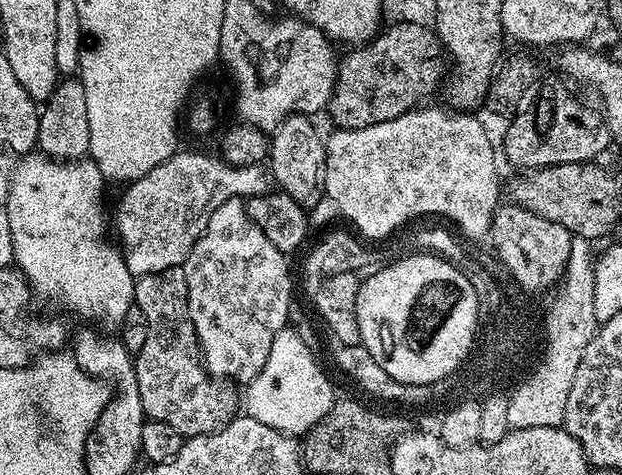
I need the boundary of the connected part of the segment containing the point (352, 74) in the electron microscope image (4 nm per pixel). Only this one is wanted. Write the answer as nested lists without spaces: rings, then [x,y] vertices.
[[[401,21],[340,58],[327,114],[337,129],[362,129],[410,113],[447,77],[447,61],[436,32],[417,21]]]

